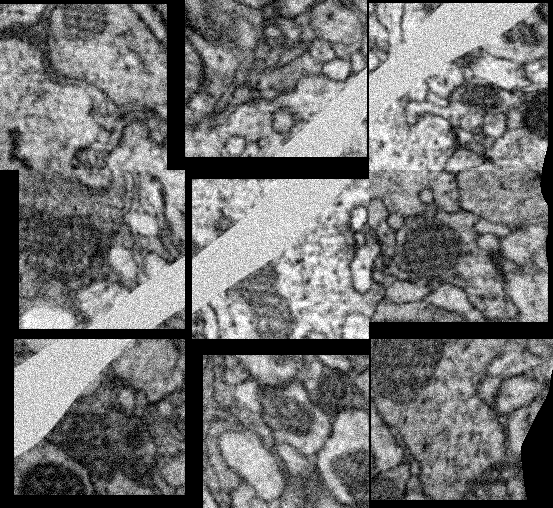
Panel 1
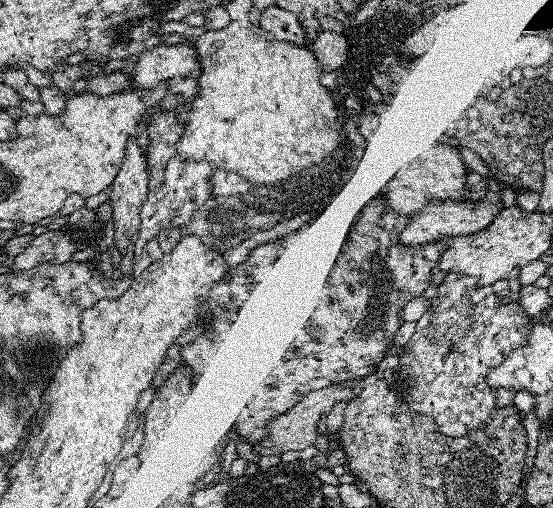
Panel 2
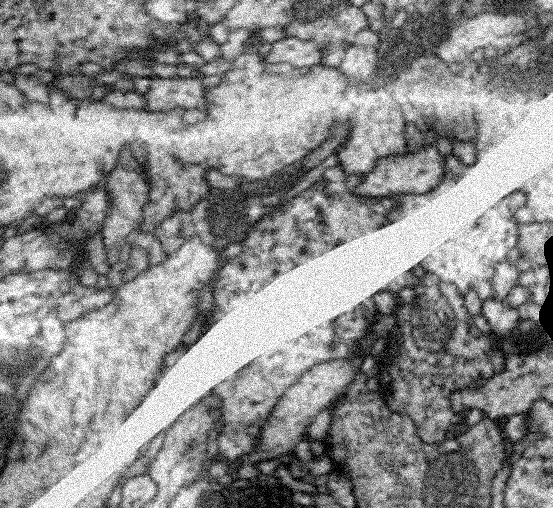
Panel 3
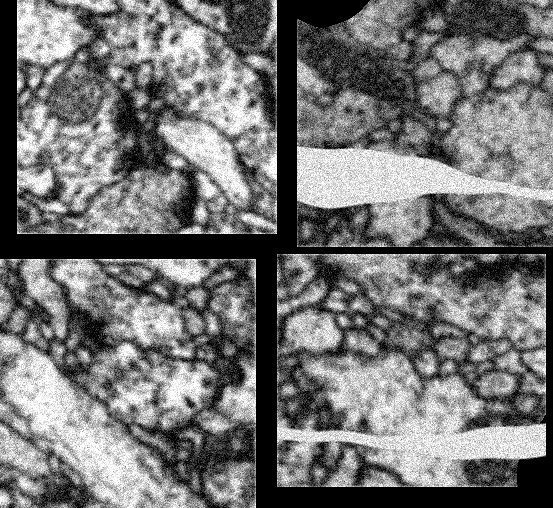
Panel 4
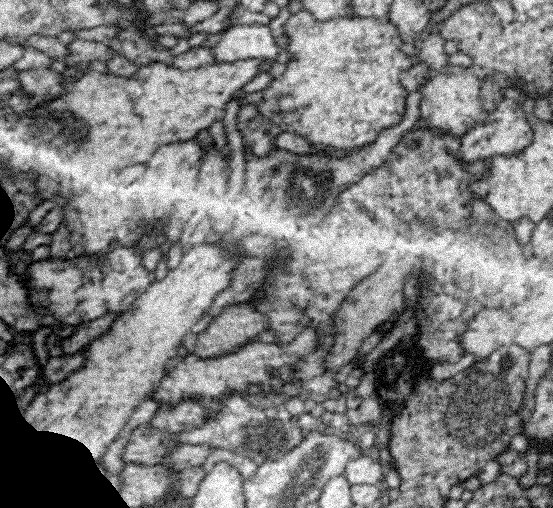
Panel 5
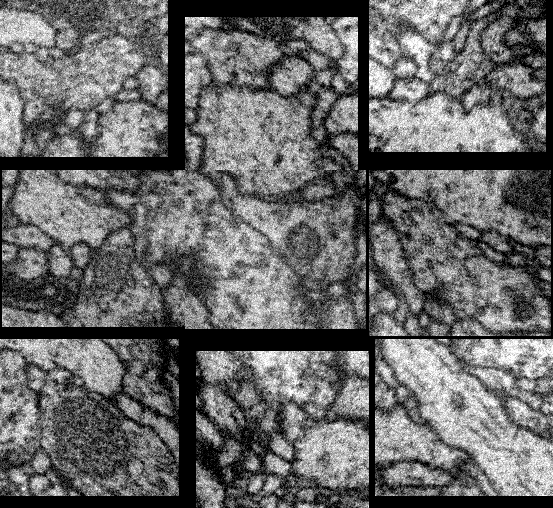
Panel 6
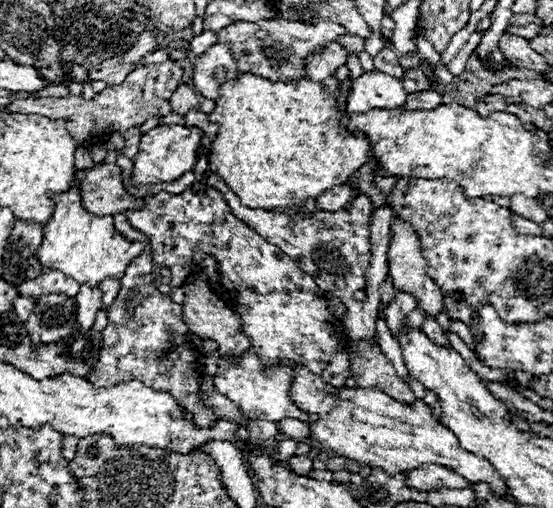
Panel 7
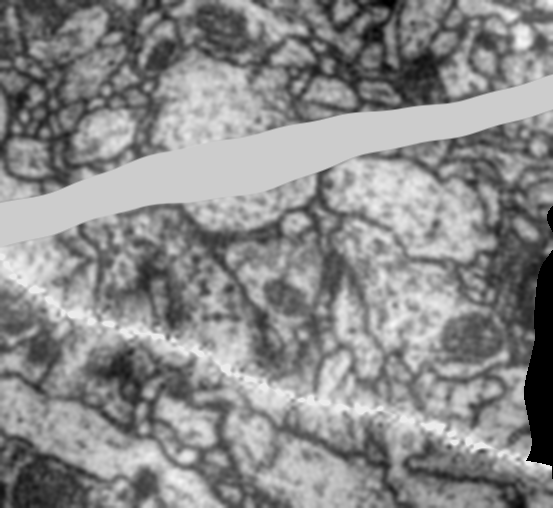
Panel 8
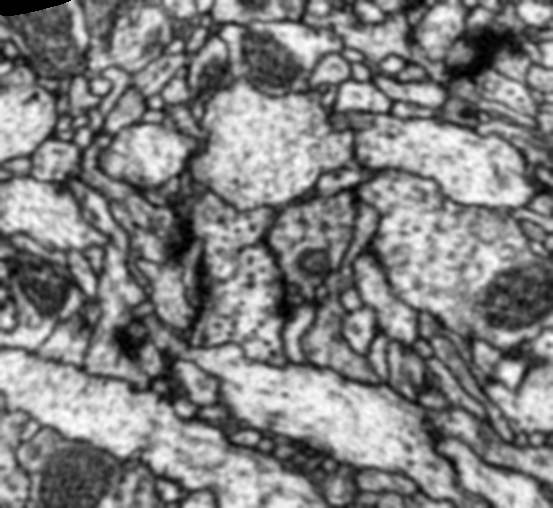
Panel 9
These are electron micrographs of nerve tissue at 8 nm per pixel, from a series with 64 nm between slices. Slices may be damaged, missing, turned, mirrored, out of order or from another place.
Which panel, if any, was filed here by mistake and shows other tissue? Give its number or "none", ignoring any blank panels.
1

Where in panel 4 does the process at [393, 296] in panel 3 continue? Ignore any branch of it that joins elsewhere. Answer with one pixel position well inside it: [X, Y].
[143, 73]

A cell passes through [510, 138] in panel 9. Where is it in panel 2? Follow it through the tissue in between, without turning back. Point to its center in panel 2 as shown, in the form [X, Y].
[52, 99]

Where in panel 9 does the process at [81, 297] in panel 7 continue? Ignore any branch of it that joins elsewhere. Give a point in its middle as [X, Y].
[80, 268]

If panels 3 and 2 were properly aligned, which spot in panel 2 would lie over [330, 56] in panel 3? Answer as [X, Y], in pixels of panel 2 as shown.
[303, 35]

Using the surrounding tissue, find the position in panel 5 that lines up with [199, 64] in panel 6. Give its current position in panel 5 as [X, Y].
[399, 2]

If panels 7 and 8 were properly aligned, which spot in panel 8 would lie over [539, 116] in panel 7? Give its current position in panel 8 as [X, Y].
[503, 190]

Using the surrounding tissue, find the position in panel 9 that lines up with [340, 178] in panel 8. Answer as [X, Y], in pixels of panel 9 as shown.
[378, 138]

